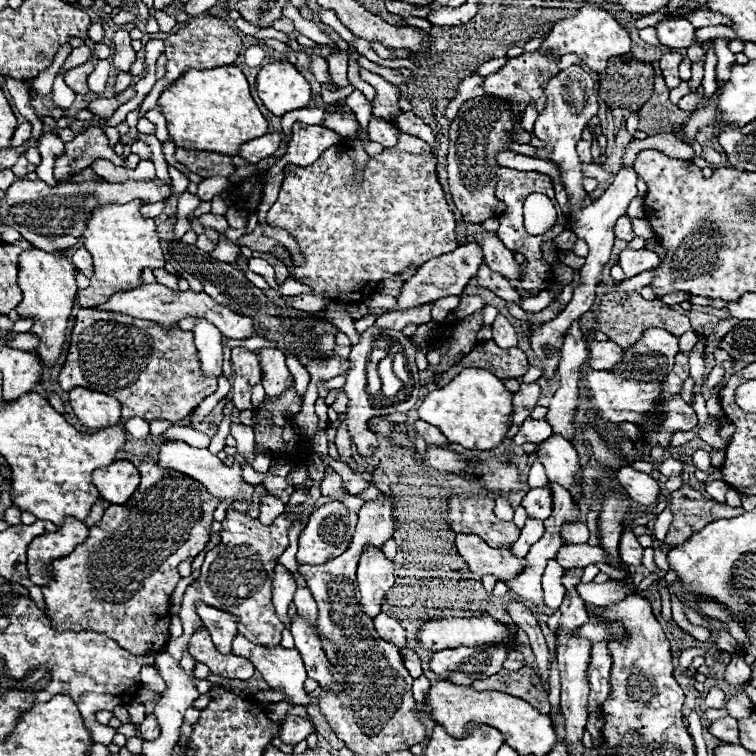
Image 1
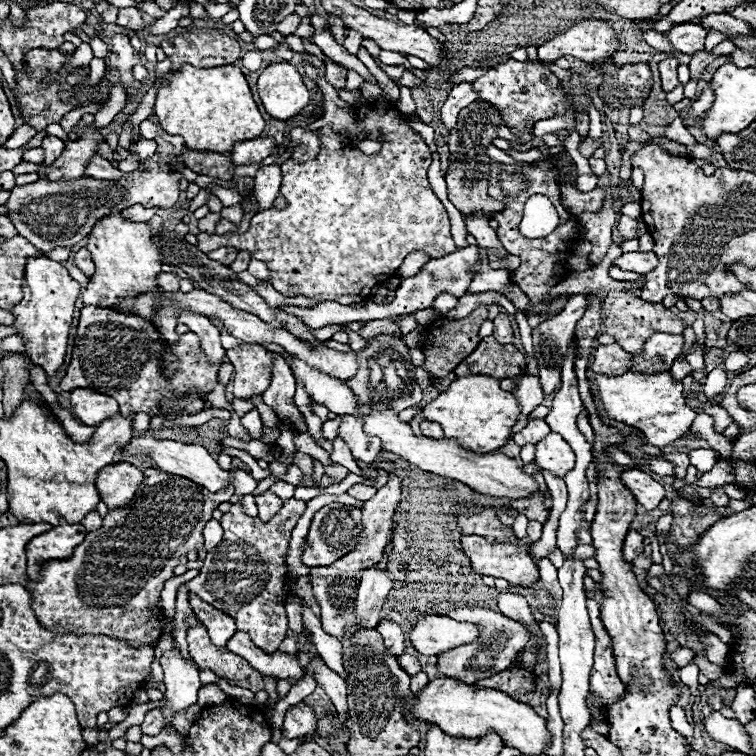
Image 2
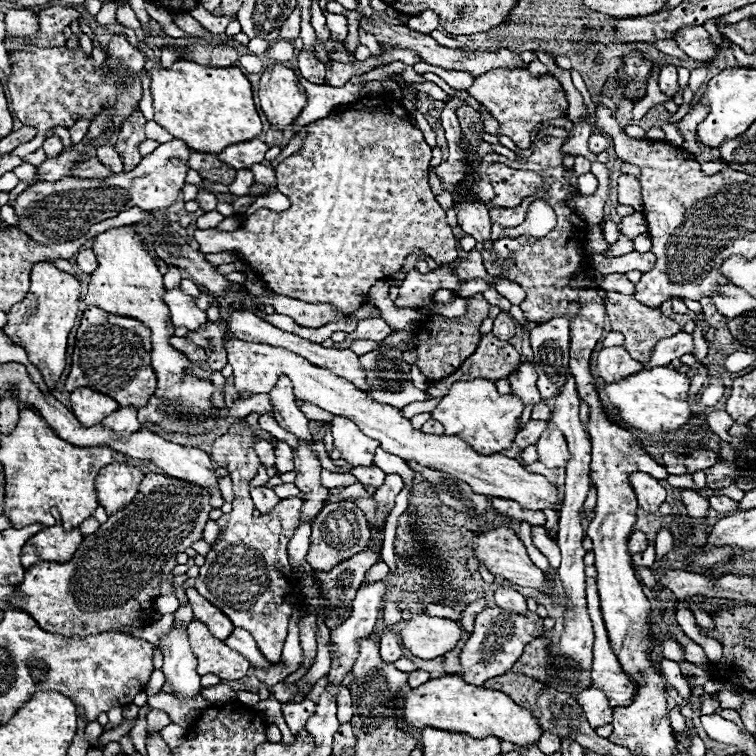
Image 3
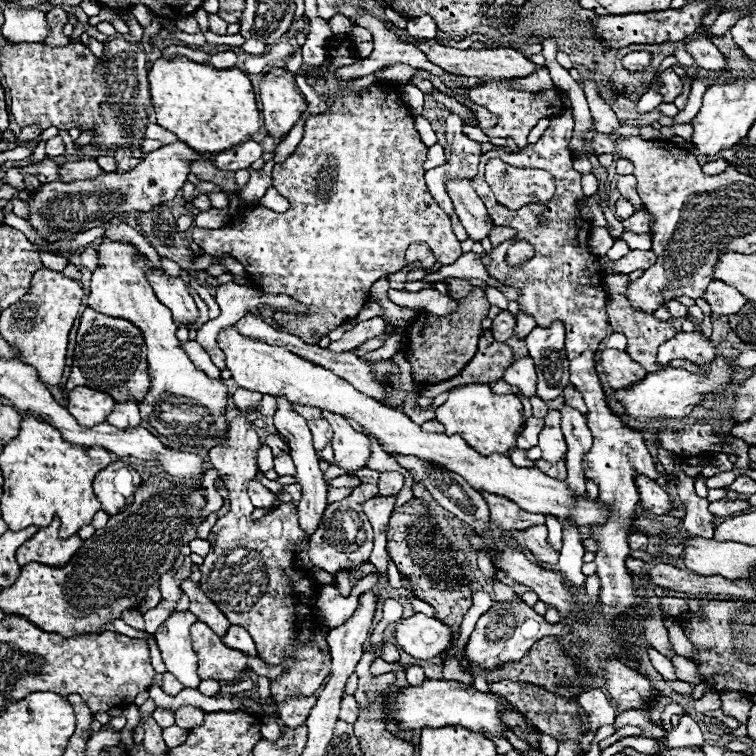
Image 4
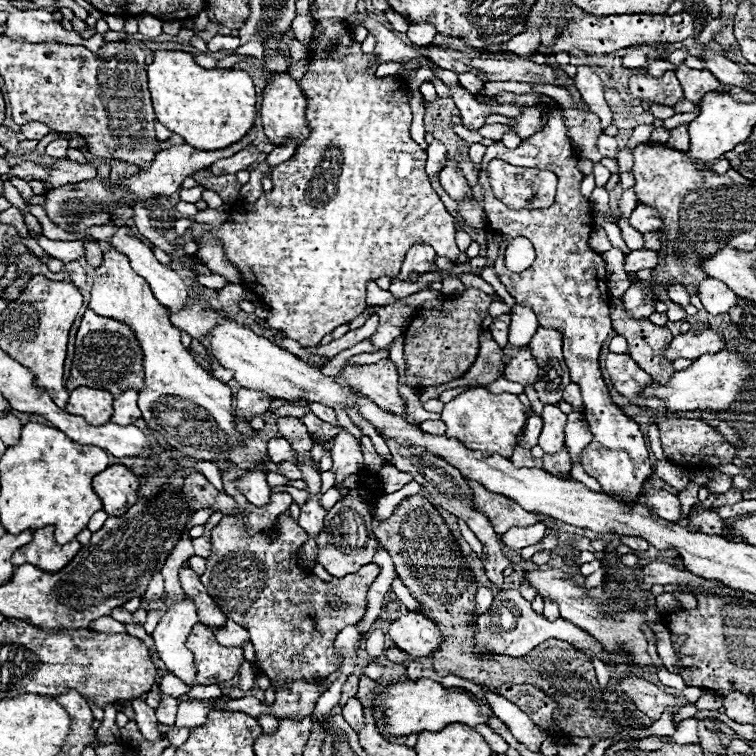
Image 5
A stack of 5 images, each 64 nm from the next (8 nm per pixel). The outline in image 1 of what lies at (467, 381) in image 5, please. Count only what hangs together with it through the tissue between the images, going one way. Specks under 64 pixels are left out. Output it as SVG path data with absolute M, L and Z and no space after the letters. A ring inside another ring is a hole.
M492 340L478 342L474 346L474 350L470 354L466 354L466 358L462 358L448 372L440 374L440 378L436 378L436 384L438 386L446 386L464 368L484 368L484 370L490 370L492 374L496 374L502 380L506 380L506 378L520 378L528 370L528 358L518 348L502 350Z

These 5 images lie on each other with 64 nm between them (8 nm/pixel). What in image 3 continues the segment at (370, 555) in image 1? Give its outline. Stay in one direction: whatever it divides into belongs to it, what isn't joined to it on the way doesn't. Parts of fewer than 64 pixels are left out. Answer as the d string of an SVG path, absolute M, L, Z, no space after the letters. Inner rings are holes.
M384 580L362 584L352 606L350 618L330 632L332 642L336 644L336 658L332 662L332 670L328 672L328 680L340 684L344 680L344 674L350 672L356 656L358 656L358 644L356 640L370 634L374 630L374 624L378 620L382 602L386 594Z

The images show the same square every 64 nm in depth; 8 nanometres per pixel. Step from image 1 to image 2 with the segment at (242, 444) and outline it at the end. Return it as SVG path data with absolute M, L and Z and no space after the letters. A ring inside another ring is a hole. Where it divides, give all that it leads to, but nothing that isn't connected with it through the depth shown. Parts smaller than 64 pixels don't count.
M218 382L218 386L206 396L206 400L210 400L214 404L214 408L223 408L229 411L233 411L233 408L229 402L226 402L224 398L224 386ZM232 414L232 423L227 426L227 432L229 436L234 437L236 439L239 439L244 442L249 442L252 440L252 437L250 436L247 429L245 429L241 425L241 419L237 414Z

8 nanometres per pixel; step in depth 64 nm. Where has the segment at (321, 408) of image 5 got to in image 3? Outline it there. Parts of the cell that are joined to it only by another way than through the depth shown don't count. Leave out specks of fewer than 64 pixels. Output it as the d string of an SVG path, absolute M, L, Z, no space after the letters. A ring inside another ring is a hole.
M333 416L331 425L334 446L340 448L342 458L352 466L372 466L378 440L364 436L352 420L342 416Z

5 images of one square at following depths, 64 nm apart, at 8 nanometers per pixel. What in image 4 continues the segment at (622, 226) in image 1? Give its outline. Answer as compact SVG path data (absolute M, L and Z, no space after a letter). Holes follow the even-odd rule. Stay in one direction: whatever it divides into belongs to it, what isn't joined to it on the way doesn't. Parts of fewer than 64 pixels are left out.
M636 210L630 218L622 220L624 230L632 232L632 234L650 234L650 224L652 224L652 216L646 210Z

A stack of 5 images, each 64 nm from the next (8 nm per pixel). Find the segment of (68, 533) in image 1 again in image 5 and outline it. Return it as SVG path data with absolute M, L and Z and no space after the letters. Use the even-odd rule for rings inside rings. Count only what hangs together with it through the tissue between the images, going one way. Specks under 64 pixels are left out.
M54 524L36 530L32 542L14 552L12 564L14 566L34 564L46 572L62 570L62 566L66 566L66 562L70 562L70 558L74 558L74 554L80 550L80 542L72 540L68 544L56 544L54 530L56 530Z

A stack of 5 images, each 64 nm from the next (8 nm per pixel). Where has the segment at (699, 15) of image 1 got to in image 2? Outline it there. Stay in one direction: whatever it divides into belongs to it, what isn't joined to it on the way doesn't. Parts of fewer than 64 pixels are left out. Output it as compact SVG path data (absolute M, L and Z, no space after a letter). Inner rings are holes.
M708 14L708 16L700 18L698 24L704 26L706 30L726 30L726 32L742 34L742 36L748 36L750 34L748 24L734 20L730 14Z

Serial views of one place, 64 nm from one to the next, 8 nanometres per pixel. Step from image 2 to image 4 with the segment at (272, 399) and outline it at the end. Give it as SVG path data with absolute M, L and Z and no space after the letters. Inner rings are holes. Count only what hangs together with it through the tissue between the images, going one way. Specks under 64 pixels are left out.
M278 394L276 396L278 402L278 410L274 414L274 426L278 432L282 432L288 440L290 440L290 456L296 464L296 484L302 488L302 500L298 504L298 518L300 518L300 528L314 534L314 530L318 528L318 522L322 518L322 512L326 510L326 492L328 492L328 484L324 482L322 470L318 466L318 456L316 450L312 446L312 432L308 430L306 420L292 410L292 402L286 400L286 396Z

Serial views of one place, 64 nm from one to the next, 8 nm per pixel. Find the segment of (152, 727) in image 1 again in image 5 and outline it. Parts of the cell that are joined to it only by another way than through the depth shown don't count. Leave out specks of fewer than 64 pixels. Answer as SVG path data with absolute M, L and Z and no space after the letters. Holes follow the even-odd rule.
M164 696L164 698L160 700L160 706L156 708L156 718L158 718L158 722L164 724L164 726L174 726L176 708L178 708L178 698Z

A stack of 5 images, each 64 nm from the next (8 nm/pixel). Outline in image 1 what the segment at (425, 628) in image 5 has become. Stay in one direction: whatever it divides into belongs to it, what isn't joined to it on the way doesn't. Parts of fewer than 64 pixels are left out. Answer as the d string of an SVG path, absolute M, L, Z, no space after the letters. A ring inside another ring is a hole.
M482 614L478 618L438 618L426 622L418 634L418 644L426 650L438 652L446 648L458 646L504 646L512 642L514 636L506 628L504 622L498 622L490 614Z

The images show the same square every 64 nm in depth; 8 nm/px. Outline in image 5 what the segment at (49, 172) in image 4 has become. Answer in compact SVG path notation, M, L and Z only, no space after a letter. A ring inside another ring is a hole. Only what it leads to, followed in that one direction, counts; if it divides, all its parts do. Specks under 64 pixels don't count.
M26 160L26 162L20 162L20 164L16 164L16 166L12 166L10 168L10 172L8 174L4 174L2 176L2 180L8 180L10 178L10 174L14 174L14 176L18 176L18 178L22 178L22 180L46 180L46 176L48 176L48 166L42 166L42 164L34 164L34 162L30 162L30 160Z

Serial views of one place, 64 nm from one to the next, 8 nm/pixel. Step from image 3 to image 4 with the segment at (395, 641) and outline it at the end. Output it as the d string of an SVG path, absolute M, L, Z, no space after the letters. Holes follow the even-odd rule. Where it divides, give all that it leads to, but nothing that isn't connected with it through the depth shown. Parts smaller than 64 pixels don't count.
M386 642L386 644L382 646L382 660L384 660L384 662L398 662L398 660L400 660L400 650L396 648L396 644Z

